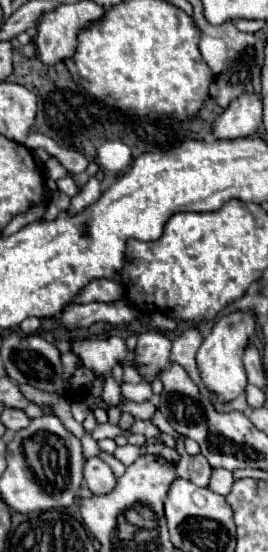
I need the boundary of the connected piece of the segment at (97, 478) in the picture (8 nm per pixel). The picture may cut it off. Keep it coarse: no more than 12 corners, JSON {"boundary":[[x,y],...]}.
{"boundary":[[100,457],[86,461],[84,481],[94,495],[116,487],[112,469]]}

